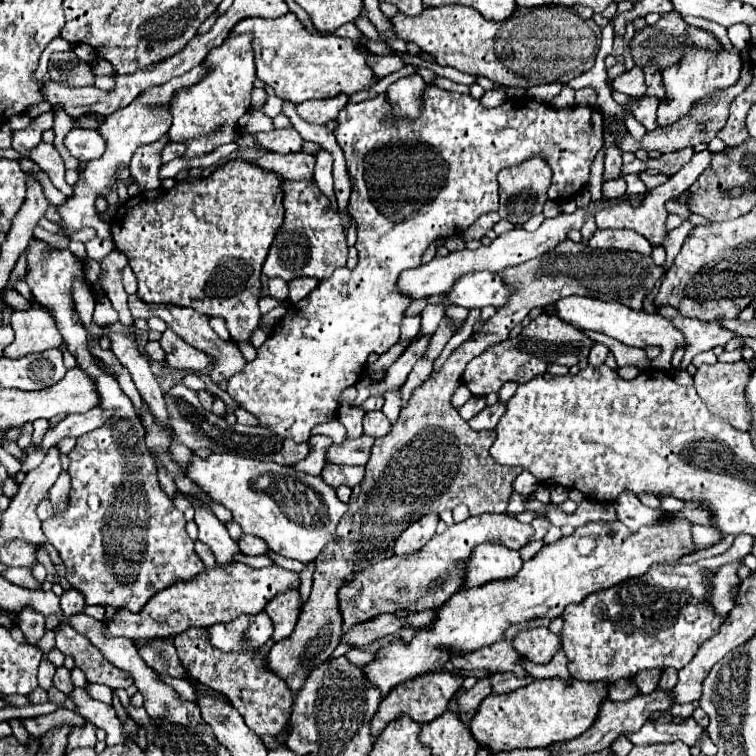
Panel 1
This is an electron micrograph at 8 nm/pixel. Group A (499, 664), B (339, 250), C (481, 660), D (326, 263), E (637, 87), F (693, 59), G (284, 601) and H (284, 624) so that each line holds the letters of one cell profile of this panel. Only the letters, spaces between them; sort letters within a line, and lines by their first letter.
A C
B D
E
F
G H

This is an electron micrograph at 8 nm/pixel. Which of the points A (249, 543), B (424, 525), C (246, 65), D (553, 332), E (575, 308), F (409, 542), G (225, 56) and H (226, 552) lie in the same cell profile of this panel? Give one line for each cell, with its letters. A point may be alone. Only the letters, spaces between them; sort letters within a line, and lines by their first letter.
A
B F
C G
D
E
H

